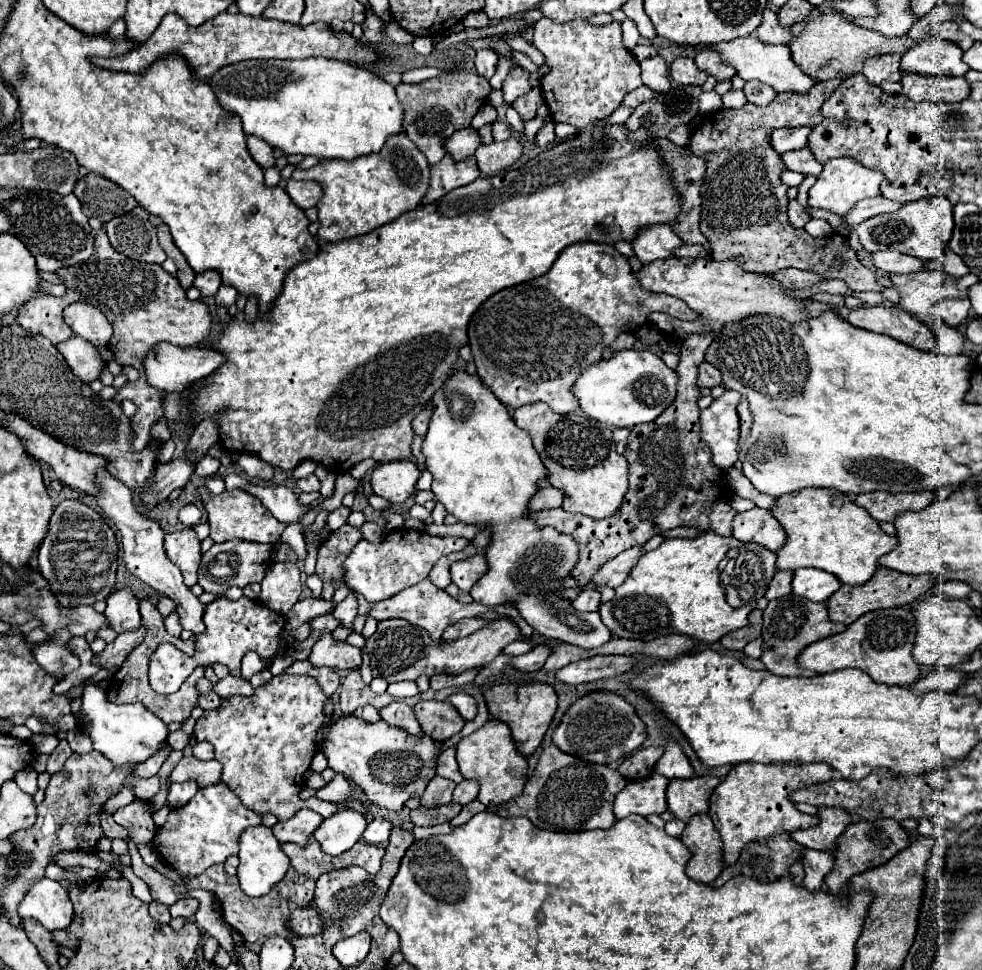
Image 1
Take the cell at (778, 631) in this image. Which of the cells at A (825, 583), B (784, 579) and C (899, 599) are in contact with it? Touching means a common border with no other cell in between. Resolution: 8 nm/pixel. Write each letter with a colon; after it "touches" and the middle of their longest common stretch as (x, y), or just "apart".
A: touches (807, 599)
B: touches (780, 597)
C: touches (830, 619)

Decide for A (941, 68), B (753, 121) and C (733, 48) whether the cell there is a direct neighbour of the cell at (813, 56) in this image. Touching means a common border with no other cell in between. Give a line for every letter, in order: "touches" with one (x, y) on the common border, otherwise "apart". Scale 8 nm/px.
A: touches (911, 47)
B: touches (829, 79)
C: touches (799, 65)

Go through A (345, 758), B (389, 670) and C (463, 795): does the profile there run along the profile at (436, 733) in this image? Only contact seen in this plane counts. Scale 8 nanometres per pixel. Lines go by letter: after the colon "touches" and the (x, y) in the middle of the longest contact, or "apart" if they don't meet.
A: touches (431, 737)
B: apart
C: apart

